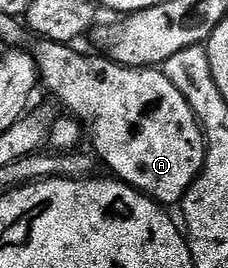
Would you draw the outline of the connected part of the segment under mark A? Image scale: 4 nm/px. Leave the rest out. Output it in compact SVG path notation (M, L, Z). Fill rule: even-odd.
M40 39L37 42L37 47L30 51L31 58L36 64L36 74L42 87L45 87L52 95L57 95L62 102L68 106L67 114L71 118L79 121L82 124L83 130L92 138L92 147L96 150L95 158L105 163L109 167L111 174L119 179L121 183L128 183L136 191L141 191L143 195L150 196L161 205L169 205L168 203L179 204L183 200L184 194L190 189L190 185L200 175L201 169L204 167L204 134L200 130L200 123L196 120L196 115L193 114L188 102L182 93L178 93L178 89L174 89L174 81L170 81L170 77L164 75L163 70L156 67L124 67L122 64L113 61L108 57L100 57L96 63L96 67L83 55L80 51L75 51L75 46L66 43L55 43L49 39Z

